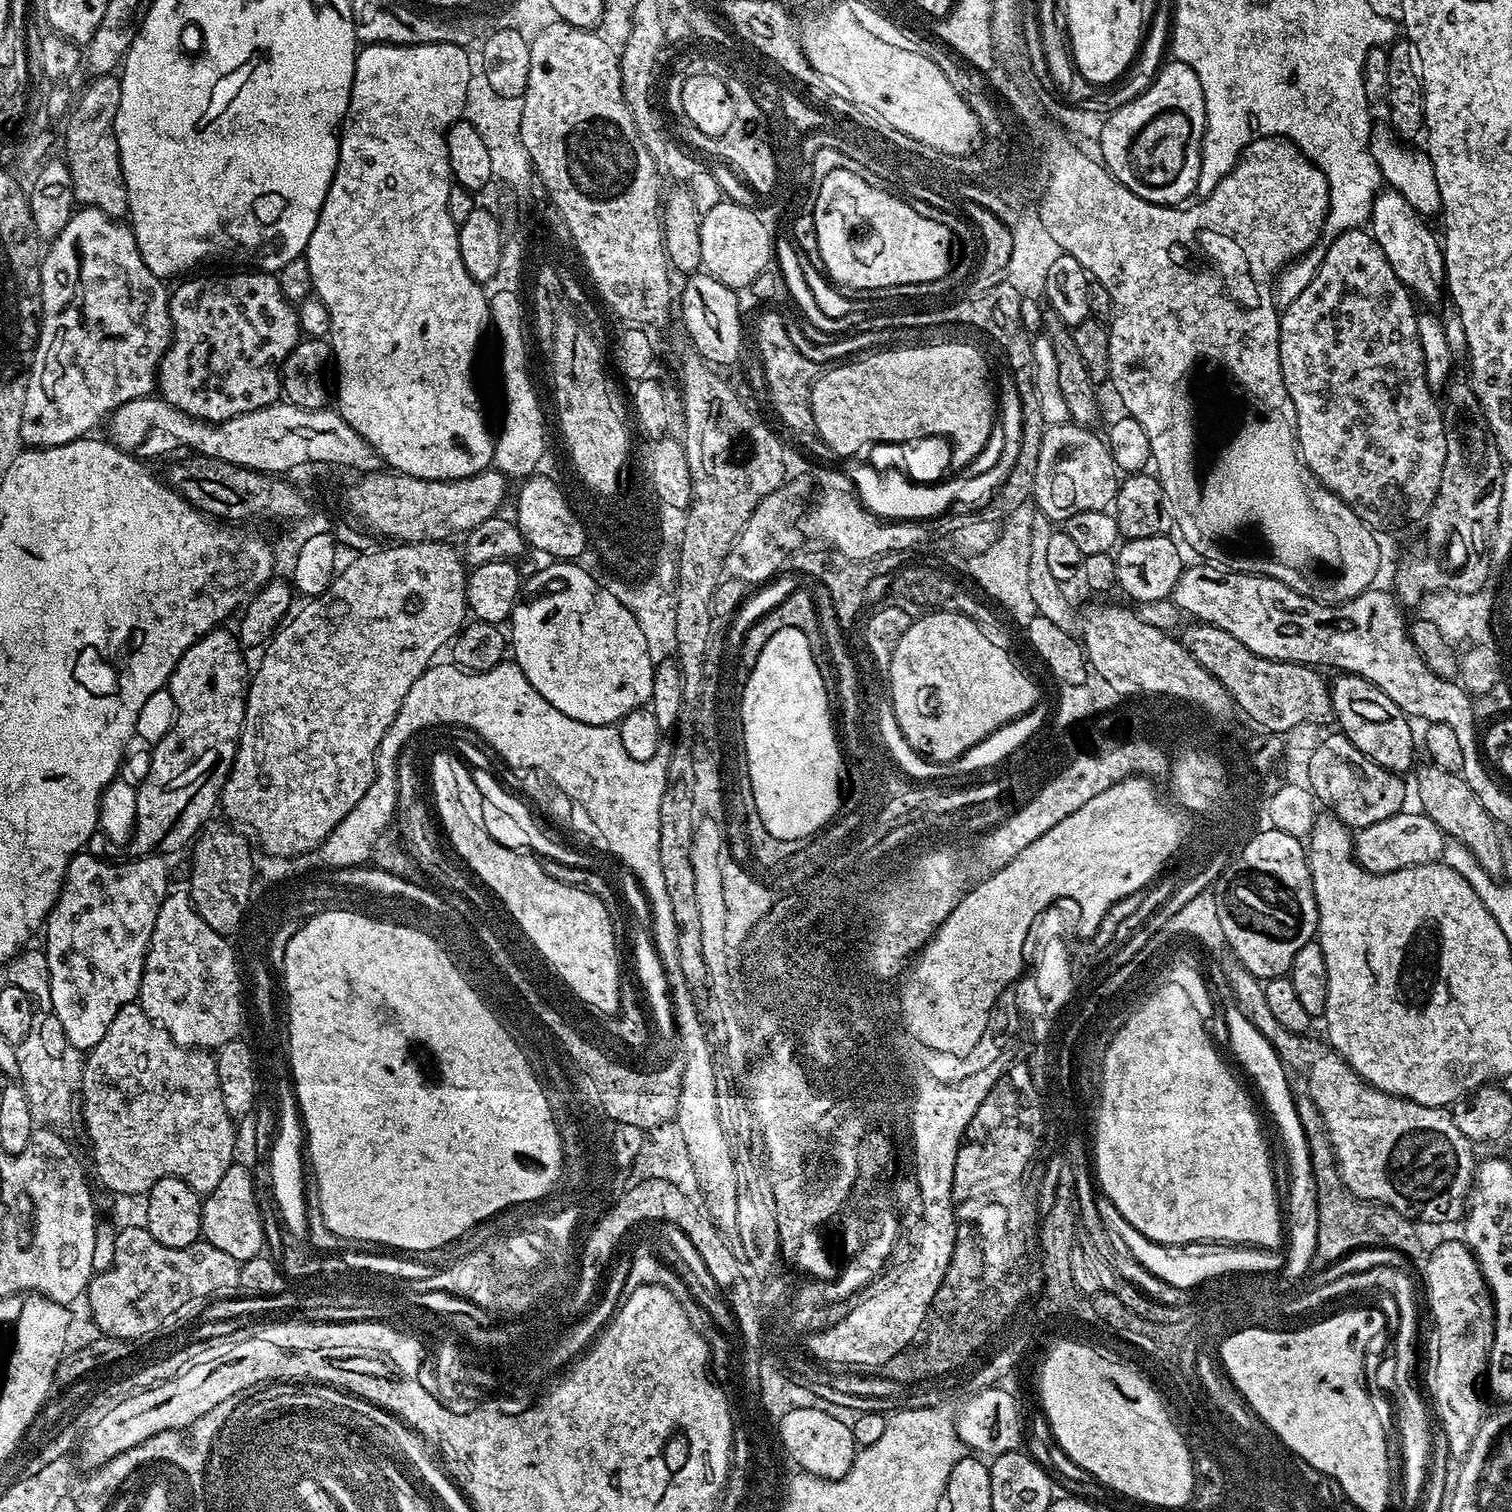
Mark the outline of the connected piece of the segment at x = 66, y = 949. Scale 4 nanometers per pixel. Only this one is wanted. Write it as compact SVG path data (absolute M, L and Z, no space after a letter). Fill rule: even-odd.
M84 855L73 856L68 864L64 885L46 921L46 931L43 933L45 944L42 944L42 948L48 953L51 1015L62 1022L62 1030L66 1030L66 1038L73 1049L90 1050L102 1042L110 1022L114 1022L114 1014L139 997L150 934L154 934L154 922L164 897L170 891L170 885L168 864L164 861L167 859L163 855L127 858L121 864L111 864L108 860Z

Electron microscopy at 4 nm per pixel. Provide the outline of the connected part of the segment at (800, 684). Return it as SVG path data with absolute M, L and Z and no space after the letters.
M782 629L764 646L752 660L746 698L746 722L748 723L748 756L750 772L754 774L757 793L757 812L764 816L762 826L779 840L806 839L815 832L827 828L837 819L842 799L839 794L839 752L841 741L838 728L832 725L832 712L828 709L829 685L825 684L814 655L802 630Z

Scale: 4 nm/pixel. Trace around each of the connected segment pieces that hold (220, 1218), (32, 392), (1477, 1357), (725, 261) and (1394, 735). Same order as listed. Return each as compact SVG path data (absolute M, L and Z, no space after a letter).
M233 1162L230 1170L222 1174L218 1186L203 1197L201 1206L201 1233L209 1244L218 1246L230 1254L230 1258L246 1261L265 1251L266 1224L260 1217L260 1204L256 1201L256 1184L252 1181L252 1172L241 1162Z
M80 206L73 211L69 221L61 232L50 240L44 253L42 274L40 275L41 310L39 340L36 346L34 372L31 383L25 392L22 406L21 438L28 448L53 448L69 444L75 440L85 439L96 427L103 425L118 406L143 396L153 395L156 388L156 370L166 350L172 345L172 319L168 313L169 289L164 289L165 281L159 276L150 274L146 262L142 262L142 254L138 250L138 242L134 238L131 227L121 222L117 217L108 216L102 210Z
M1463 1239L1444 1240L1428 1256L1424 1264L1424 1288L1428 1291L1428 1308L1432 1311L1432 1345L1428 1348L1428 1383L1426 1392L1429 1397L1436 1390L1445 1390L1448 1404L1456 1406L1474 1406L1482 1403L1482 1397L1476 1393L1476 1383L1481 1383L1488 1370L1488 1359L1494 1342L1494 1310L1492 1294L1484 1285L1478 1262Z
M722 202L714 210L703 213L700 221L702 234L702 268L733 290L747 289L774 260L774 245L765 236L764 227L756 210L744 204Z
M1340 674L1337 675L1337 677L1337 680L1335 681L1333 679L1330 684L1330 691L1332 693L1332 716L1334 717L1334 720L1337 720L1337 722L1340 723L1339 731L1342 733L1342 735L1344 735L1344 737L1346 737L1349 742L1351 742L1352 745L1354 745L1358 750L1362 750L1362 754L1366 754L1374 762L1378 762L1378 766L1382 766L1386 770L1390 770L1391 772L1395 772L1397 774L1404 774L1404 771L1406 771L1408 767L1411 769L1413 767L1412 759L1414 759L1416 756L1416 748L1418 752L1418 740L1417 737L1416 740L1414 737L1412 737L1412 728L1410 725L1408 725L1409 717L1405 714L1405 712L1403 712L1403 710L1400 709L1400 707L1394 702L1390 702L1388 695L1386 695L1385 692L1379 688L1379 686L1376 684L1371 684L1371 682L1366 678L1351 674Z

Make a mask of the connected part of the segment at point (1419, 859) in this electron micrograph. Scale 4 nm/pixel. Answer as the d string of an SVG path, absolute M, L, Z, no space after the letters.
M1402 810L1374 826L1359 829L1354 836L1356 861L1368 872L1386 874L1415 864L1434 864L1441 859L1446 837L1429 816L1419 810Z

